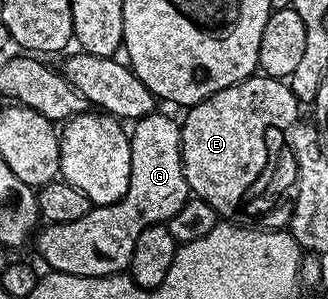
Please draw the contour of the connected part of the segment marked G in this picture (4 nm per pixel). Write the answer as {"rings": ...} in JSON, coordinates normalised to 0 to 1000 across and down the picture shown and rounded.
{"rings":[[[466,371],[399,421],[396,625],[384,625],[384,652],[372,652],[360,679],[296,686],[250,719],[250,732],[226,732],[213,746],[137,749],[107,783],[104,819],[110,806],[110,833],[155,910],[253,926],[345,926],[354,913],[378,913],[402,883],[402,843],[409,813],[421,813],[421,786],[433,786],[445,759],[503,749],[573,676],[579,635],[549,528],[549,405],[488,375]]]}

